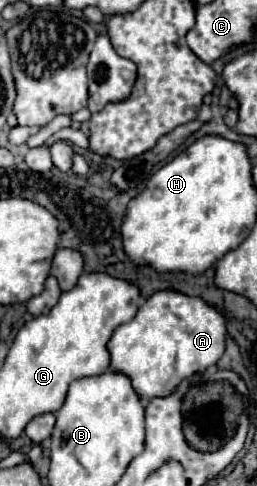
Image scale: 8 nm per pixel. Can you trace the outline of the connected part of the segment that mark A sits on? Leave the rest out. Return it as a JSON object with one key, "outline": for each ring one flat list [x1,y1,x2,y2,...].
{"outline":[[160,291,138,309,130,323,120,325,110,337,110,369,126,375,138,397,150,401,154,397,172,395,182,379,216,365,224,353,224,345,224,317,214,307,204,303,200,297]]}

